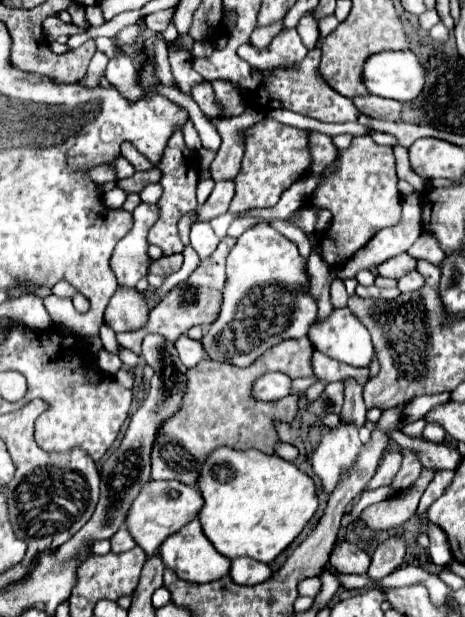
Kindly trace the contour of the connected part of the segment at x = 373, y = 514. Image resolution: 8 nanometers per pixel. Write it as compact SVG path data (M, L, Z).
M422 468L419 478L402 498L388 498L380 504L368 506L362 512L362 520L366 522L366 526L372 530L392 530L392 528L398 528L400 524L408 522L410 518L414 518L420 496L424 494L430 480L434 478L434 474L436 474L436 470Z

